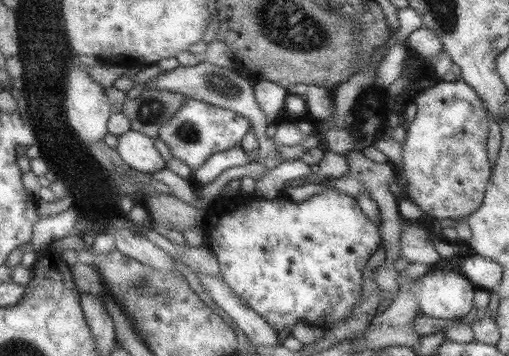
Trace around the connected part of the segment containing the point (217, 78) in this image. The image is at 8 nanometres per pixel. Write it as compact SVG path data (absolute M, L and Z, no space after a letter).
M204 62L194 66L178 66L177 69L166 71L158 75L158 77L154 77L154 79L146 83L146 87L148 90L182 93L188 98L193 98L215 107L222 107L226 110L234 111L238 115L242 115L252 124L254 134L259 142L256 162L265 165L267 169L272 169L283 161L283 157L279 154L279 149L275 141L272 138L266 137L266 128L269 124L266 116L262 114L258 102L256 102L253 80L241 77L237 69L223 68L218 65L212 65L212 63Z

